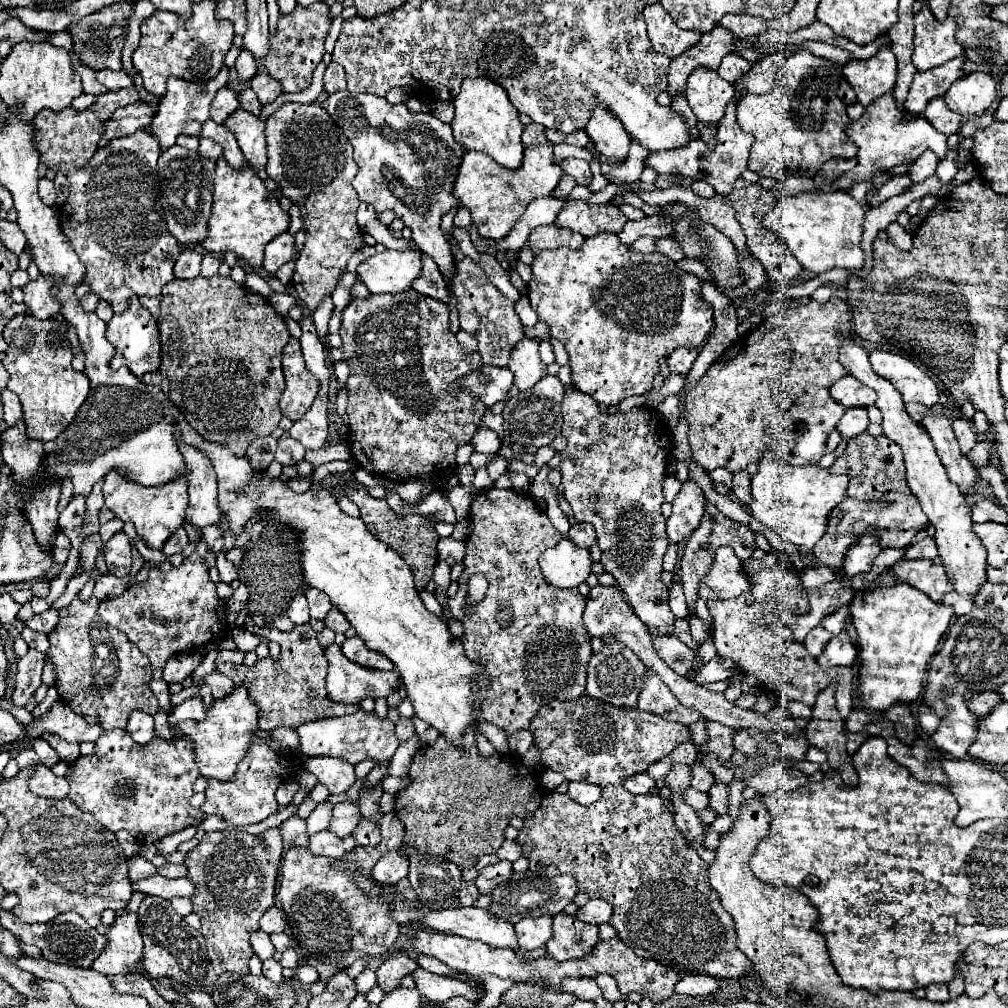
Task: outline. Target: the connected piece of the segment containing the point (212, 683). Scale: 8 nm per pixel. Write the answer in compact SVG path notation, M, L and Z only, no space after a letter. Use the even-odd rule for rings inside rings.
M213 671L213 673L211 673L211 675L207 675L203 681L211 687L211 691L213 691L213 697L215 697L215 699L225 697L225 695L227 695L227 693L231 693L231 689L235 687L235 685L233 685L233 681L231 681L229 677L221 675L219 671Z

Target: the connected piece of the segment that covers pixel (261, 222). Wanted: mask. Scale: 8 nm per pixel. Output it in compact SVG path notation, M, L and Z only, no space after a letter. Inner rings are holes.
M223 157L217 159L213 181L213 205L207 221L207 237L201 241L203 249L211 253L235 253L245 267L259 269L263 263L265 245L289 227L287 213L281 211L275 195L265 187L253 169L233 169Z

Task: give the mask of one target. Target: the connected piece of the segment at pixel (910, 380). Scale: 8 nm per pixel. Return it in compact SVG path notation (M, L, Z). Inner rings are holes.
M873 351L871 365L879 377L891 381L893 387L901 393L905 411L915 423L921 425L929 409L940 403L935 381L911 359L889 351Z

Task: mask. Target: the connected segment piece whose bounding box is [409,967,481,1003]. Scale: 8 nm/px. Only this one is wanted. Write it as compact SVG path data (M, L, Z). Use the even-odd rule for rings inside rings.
M419 967L409 975L415 981L417 991L433 1003L443 1003L443 1001L447 1001L451 997L457 997L457 995L461 995L465 999L471 999L471 1001L481 999L481 995L475 989L471 989L463 981L457 981L457 979L451 979L451 977L435 975L435 973L429 973L429 971L419 969Z

